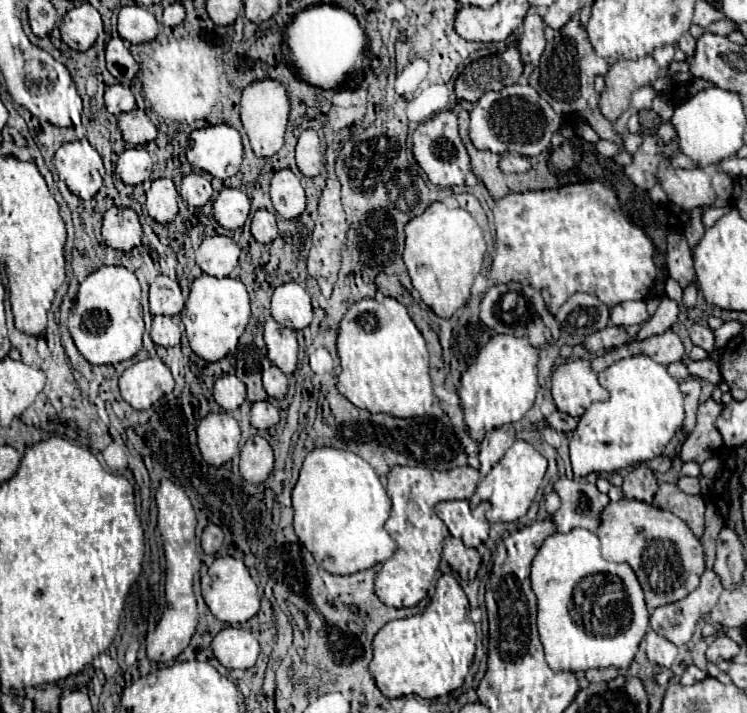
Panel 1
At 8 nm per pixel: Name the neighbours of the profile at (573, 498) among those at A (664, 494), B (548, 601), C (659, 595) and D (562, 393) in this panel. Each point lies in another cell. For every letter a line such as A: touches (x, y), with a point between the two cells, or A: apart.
A: apart
B: touches (577, 527)
C: touches (601, 515)
D: apart

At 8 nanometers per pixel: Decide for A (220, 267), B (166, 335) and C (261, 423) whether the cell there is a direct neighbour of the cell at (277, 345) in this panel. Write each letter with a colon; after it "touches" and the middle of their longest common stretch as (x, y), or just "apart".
A: apart
B: apart
C: apart

